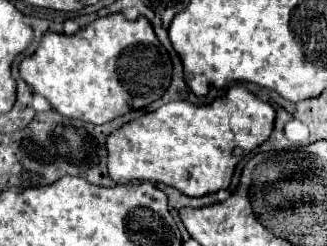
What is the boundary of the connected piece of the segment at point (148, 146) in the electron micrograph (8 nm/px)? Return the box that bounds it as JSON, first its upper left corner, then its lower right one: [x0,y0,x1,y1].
[109,84,275,196]

